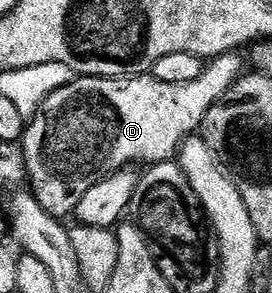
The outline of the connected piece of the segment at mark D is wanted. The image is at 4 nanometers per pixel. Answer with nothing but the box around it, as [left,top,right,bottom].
[21,53,244,217]

